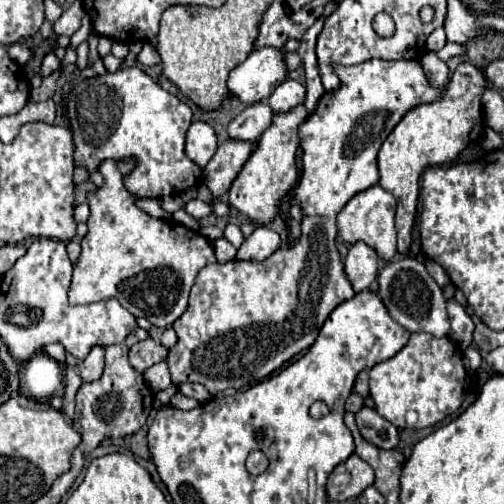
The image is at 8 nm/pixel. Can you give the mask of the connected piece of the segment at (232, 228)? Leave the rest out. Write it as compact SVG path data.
M228 224L226 230L224 230L224 236L226 236L226 240L228 240L234 248L240 248L240 244L244 242L244 236L242 236L242 232L240 232L240 228L238 228L236 224Z

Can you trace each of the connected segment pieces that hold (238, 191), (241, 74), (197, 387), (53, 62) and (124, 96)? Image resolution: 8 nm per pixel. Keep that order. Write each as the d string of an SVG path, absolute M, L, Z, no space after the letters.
M304 104L296 106L288 114L274 114L272 124L266 128L266 132L258 138L254 152L242 166L240 174L232 182L230 188L230 206L236 208L240 214L244 214L250 222L258 226L266 226L274 222L274 218L280 214L282 200L294 190L298 182L298 168L296 168L296 150L300 146L298 138L298 126L306 120L306 108Z
M256 48L244 64L234 68L228 76L232 96L246 104L266 100L276 84L288 78L284 48Z
M180 384L178 390L180 390L184 396L190 396L190 398L198 400L200 404L204 404L204 402L208 402L208 400L214 398L202 384Z
M51 52L48 55L46 55L42 62L40 75L42 78L46 78L49 75L51 75L55 70L57 70L59 67L60 61L58 57L54 52Z
M122 68L114 74L102 74L72 84L72 90L66 94L66 116L74 140L74 164L86 172L98 172L104 160L134 160L134 168L124 176L124 186L136 196L162 198L168 194L180 194L196 184L200 184L200 168L186 158L184 138L192 124L192 110L180 102L176 96L162 90L146 72L140 68Z

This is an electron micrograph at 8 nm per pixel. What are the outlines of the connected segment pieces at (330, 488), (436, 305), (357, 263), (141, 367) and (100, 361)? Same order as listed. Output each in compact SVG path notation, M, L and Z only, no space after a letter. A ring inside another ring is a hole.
M352 454L346 462L342 462L334 468L334 472L328 478L326 492L328 492L330 500L344 502L348 498L354 498L354 496L362 494L368 486L372 486L372 482L374 482L374 470L370 468L370 464L366 464L356 454ZM340 474L348 476L348 480L342 482L342 484L336 482L336 478Z
M410 256L400 258L398 262L384 266L384 270L378 276L378 282L380 282L378 294L386 304L390 316L400 326L404 326L408 332L428 332L436 338L448 336L450 322L446 314L446 300L442 296L442 288L432 280L422 262Z
M356 242L346 258L344 258L344 272L354 288L354 292L366 290L378 274L378 256L372 248L368 248L364 242Z
M152 338L138 342L130 348L130 364L134 366L136 372L144 372L150 366L154 366L166 358L168 358L168 348L154 342Z
M94 346L80 364L78 374L80 378L86 378L86 382L96 382L102 376L102 370L104 370L104 348Z

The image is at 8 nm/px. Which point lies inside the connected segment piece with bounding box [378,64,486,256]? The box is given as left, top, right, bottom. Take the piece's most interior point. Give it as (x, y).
(433, 134)

